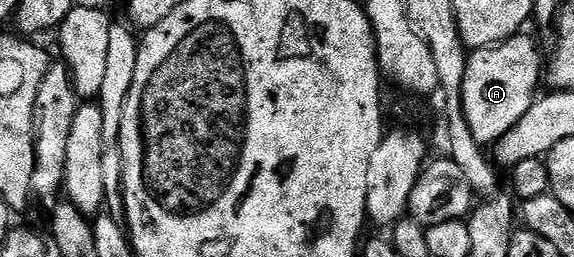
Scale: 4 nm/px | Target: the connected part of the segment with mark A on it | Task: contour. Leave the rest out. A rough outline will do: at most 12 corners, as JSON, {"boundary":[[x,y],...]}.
{"boundary":[[525,32],[468,55],[472,136],[492,147],[538,97],[538,39]]}

